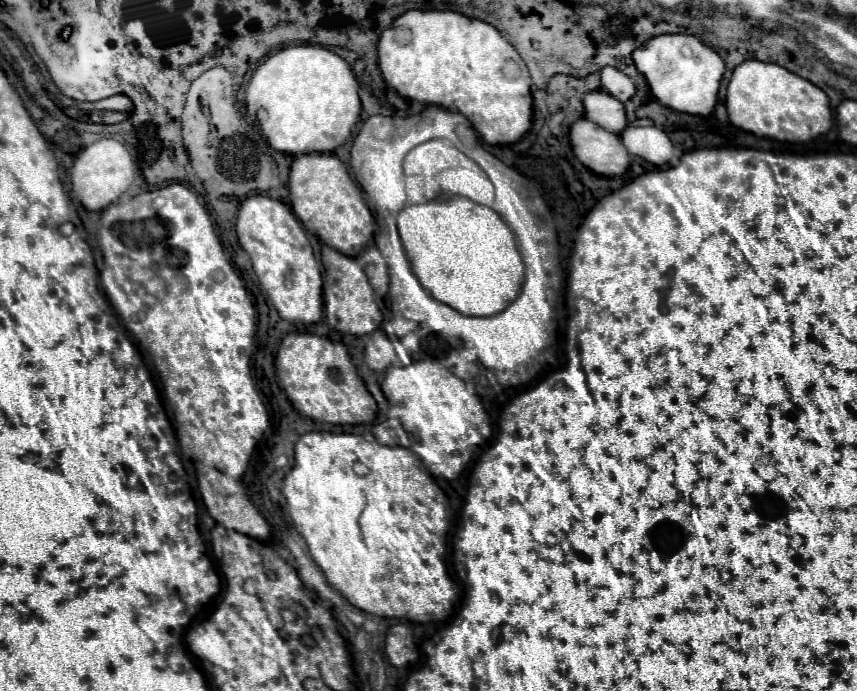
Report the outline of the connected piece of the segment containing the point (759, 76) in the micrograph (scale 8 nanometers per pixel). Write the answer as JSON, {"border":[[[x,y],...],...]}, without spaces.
{"border":[[[748,59],[734,69],[728,83],[726,109],[732,125],[786,143],[806,143],[824,135],[832,127],[832,111],[828,95],[810,81],[790,73],[776,63]]]}

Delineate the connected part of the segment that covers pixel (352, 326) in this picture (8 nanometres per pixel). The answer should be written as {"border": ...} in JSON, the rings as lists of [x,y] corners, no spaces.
{"border":[[[322,247],[322,265],[324,265],[324,313],[326,321],[340,333],[348,335],[368,335],[382,323],[382,313],[374,303],[374,291],[364,275],[362,267],[334,251],[332,247]]]}

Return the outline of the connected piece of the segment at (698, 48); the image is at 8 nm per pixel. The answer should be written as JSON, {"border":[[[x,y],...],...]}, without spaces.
{"border":[[[658,35],[646,41],[632,53],[636,69],[648,79],[656,101],[680,113],[710,115],[716,107],[720,79],[724,75],[724,61],[716,51],[704,45],[694,35]]]}

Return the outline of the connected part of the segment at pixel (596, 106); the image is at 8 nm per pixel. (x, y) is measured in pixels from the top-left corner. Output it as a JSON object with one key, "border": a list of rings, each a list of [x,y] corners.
{"border":[[[590,91],[584,97],[584,109],[586,117],[592,119],[592,123],[604,127],[612,133],[622,133],[628,125],[624,115],[624,105],[618,99],[612,99],[606,91]]]}

